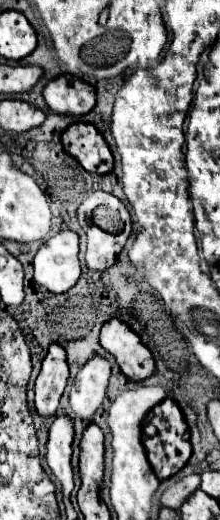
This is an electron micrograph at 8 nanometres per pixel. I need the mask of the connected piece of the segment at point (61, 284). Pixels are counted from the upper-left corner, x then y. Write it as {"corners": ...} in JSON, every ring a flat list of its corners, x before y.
{"corners":[[60,231,50,237,34,257,34,281,52,293,66,293,80,277,78,235]]}

